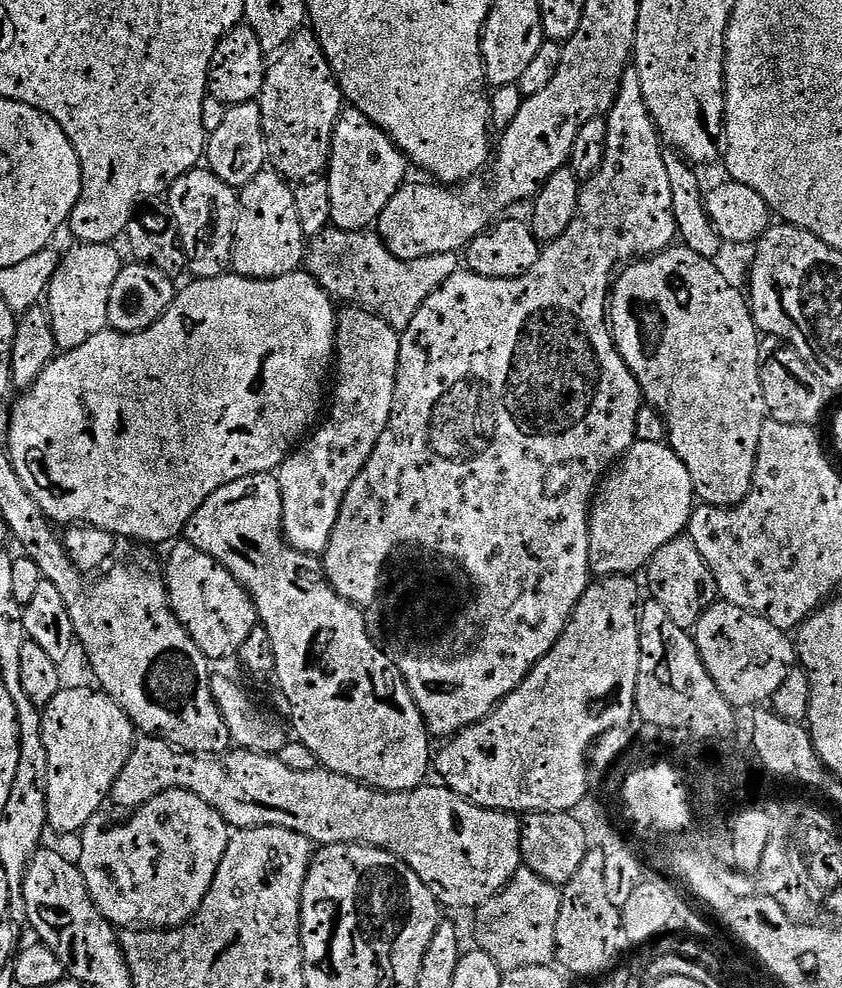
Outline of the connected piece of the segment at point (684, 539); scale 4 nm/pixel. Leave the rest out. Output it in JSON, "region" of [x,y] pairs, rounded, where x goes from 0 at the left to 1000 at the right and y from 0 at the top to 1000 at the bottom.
{"region":[[[815,540],[802,543],[786,557],[774,562],[774,568],[767,576],[770,582],[770,595],[773,606],[780,607],[791,613],[791,621],[805,634],[822,638],[834,626],[834,621],[844,611],[852,610],[850,586],[838,573],[838,565],[829,561],[829,553]]]}

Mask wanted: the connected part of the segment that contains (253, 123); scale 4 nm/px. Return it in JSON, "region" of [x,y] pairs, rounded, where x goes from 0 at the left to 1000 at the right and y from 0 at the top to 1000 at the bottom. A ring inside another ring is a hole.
{"region":[[[277,104],[261,121],[257,131],[251,131],[245,142],[245,166],[264,184],[278,191],[295,187],[308,174],[315,173],[318,156],[318,139],[314,137],[314,119],[308,104]]]}

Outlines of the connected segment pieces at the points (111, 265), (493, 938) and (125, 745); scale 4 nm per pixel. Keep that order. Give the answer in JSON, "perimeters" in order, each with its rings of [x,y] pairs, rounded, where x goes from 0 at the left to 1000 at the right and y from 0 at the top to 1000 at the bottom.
{"perimeters":[[[[90,245],[87,248],[81,256],[77,254],[72,258],[71,268],[55,297],[55,311],[57,320],[61,322],[68,353],[78,356],[97,350],[97,346],[107,346],[107,342],[112,342],[112,338],[128,332],[131,294],[134,293],[135,284],[140,282],[145,270],[143,255],[133,247],[96,247]]],[[[619,881],[612,889],[599,898],[591,906],[571,915],[568,920],[570,926],[570,940],[565,947],[570,950],[569,963],[582,966],[587,974],[599,984],[609,984],[616,980],[644,980],[654,977],[662,971],[660,942],[665,925],[666,900],[659,895],[648,893],[639,885]]],[[[72,695],[48,726],[50,751],[55,751],[57,760],[57,838],[61,841],[90,844],[116,826],[124,810],[126,814],[133,805],[131,789],[138,789],[140,783],[145,783],[145,775],[150,775],[164,748],[164,738],[145,715],[140,715],[140,711],[135,711],[135,706],[127,704],[122,698],[109,696]]]]}

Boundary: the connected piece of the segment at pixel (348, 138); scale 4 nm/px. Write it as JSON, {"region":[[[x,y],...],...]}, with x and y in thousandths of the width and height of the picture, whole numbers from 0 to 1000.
{"region":[[[410,108],[394,141],[394,163],[387,171],[391,186],[393,230],[412,235],[441,232],[473,192],[486,181],[487,163],[470,145],[430,111]]]}

